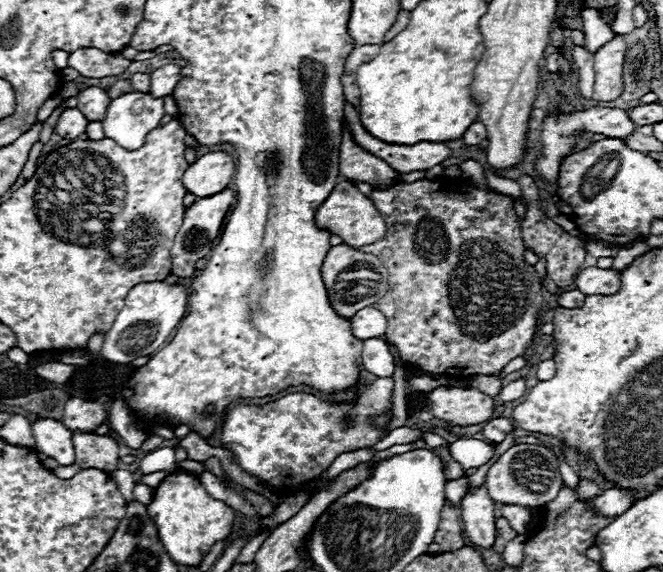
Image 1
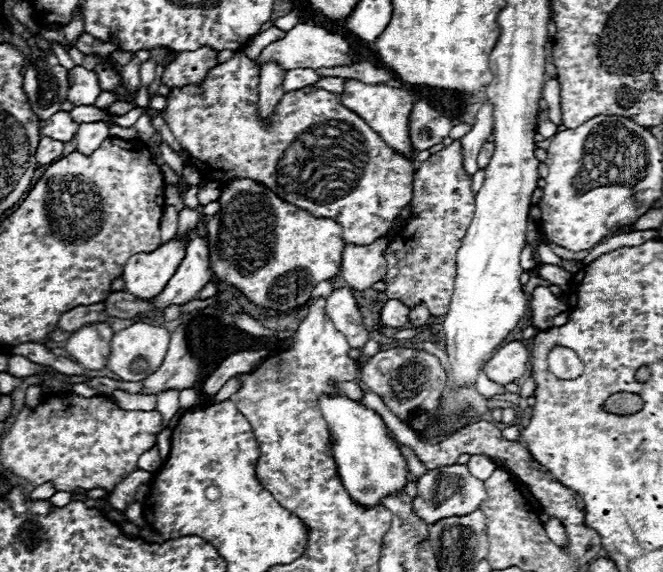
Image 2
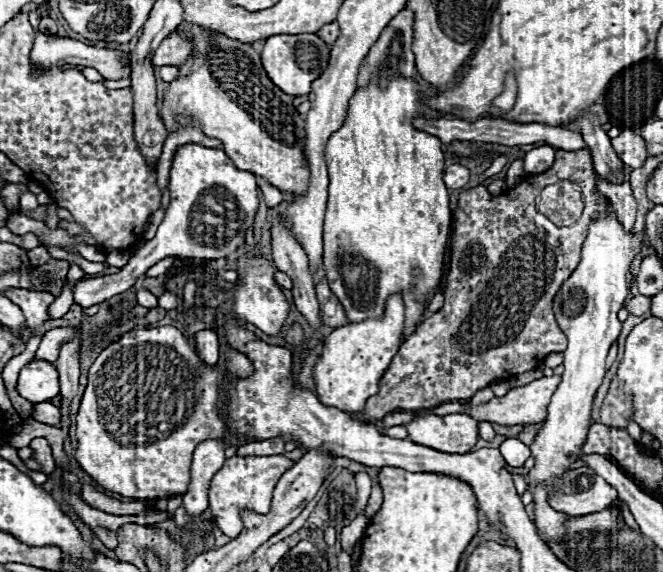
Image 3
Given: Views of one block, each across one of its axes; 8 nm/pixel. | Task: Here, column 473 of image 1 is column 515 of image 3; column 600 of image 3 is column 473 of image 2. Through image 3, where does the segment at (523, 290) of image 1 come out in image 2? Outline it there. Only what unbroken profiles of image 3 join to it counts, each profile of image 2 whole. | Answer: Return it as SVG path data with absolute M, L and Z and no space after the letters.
M454 140L450 146L442 148L440 152L434 152L426 162L420 164L414 176L414 198L410 202L412 206L412 218L404 226L396 238L390 240L384 256L388 260L388 272L384 282L388 284L386 298L396 298L410 308L414 308L418 302L424 302L432 316L444 316L448 312L452 292L454 292L454 276L456 276L456 252L462 246L462 238L466 234L466 228L474 216L474 194L471 190L471 178L462 170L462 144L460 140Z

